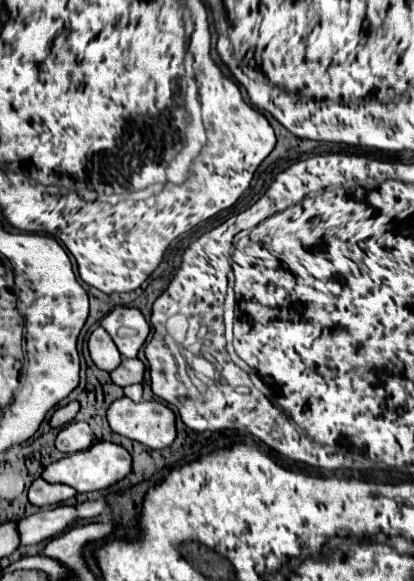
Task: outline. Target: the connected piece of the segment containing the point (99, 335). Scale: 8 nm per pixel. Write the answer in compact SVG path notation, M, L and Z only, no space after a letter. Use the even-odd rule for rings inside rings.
M101 326L95 328L93 334L89 336L89 352L91 352L93 362L101 370L113 372L121 364L121 352L119 352L119 348L113 344L111 336Z

